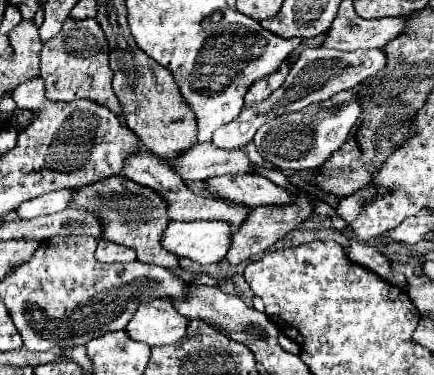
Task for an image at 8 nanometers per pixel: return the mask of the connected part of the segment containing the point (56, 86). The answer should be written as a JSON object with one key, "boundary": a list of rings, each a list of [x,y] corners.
{"boundary":[[[66,19],[62,31],[50,39],[50,43],[46,43],[40,51],[40,75],[46,83],[46,95],[54,101],[74,101],[74,99],[90,99],[90,101],[96,101],[104,107],[108,107],[112,113],[118,115],[120,123],[126,125],[126,117],[122,115],[122,107],[114,95],[114,89],[112,89],[112,71],[110,71],[110,65],[108,65],[108,43],[106,43],[106,37],[104,37],[104,31],[102,27],[98,25],[96,19],[84,19],[84,21],[76,21],[76,19]]]}

